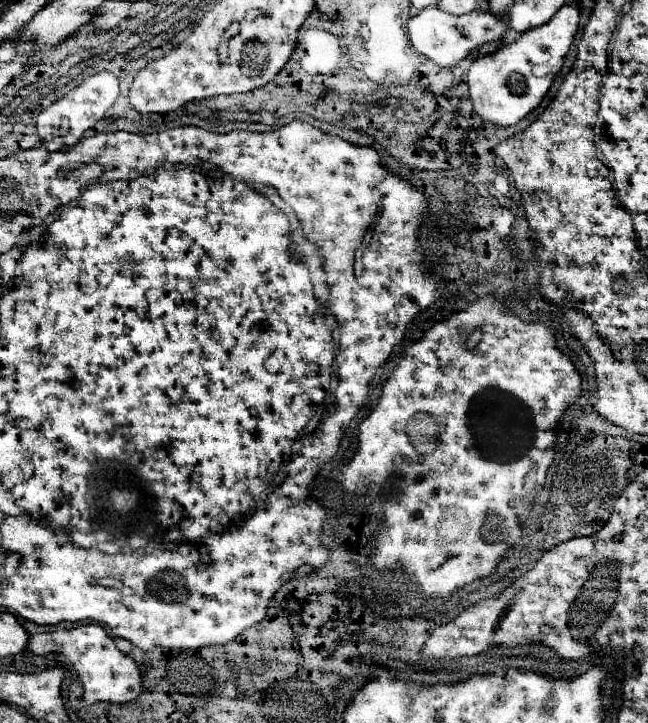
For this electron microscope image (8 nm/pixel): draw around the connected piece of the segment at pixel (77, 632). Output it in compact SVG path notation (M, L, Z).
M89 623L89 625L71 627L71 629L37 633L33 637L29 637L27 649L37 655L47 655L47 653L65 655L73 663L73 667L83 683L83 691L85 691L83 699L87 705L93 705L97 701L127 703L127 701L133 701L141 693L139 667L135 665L133 659L129 659L115 647L113 639L105 633L105 629L101 625Z

